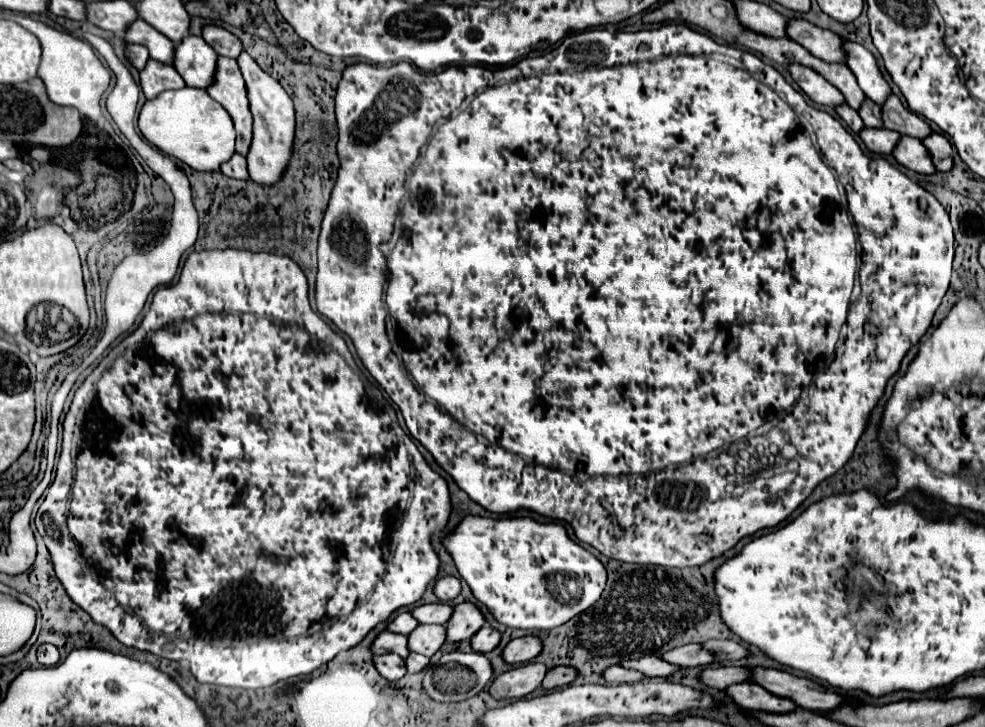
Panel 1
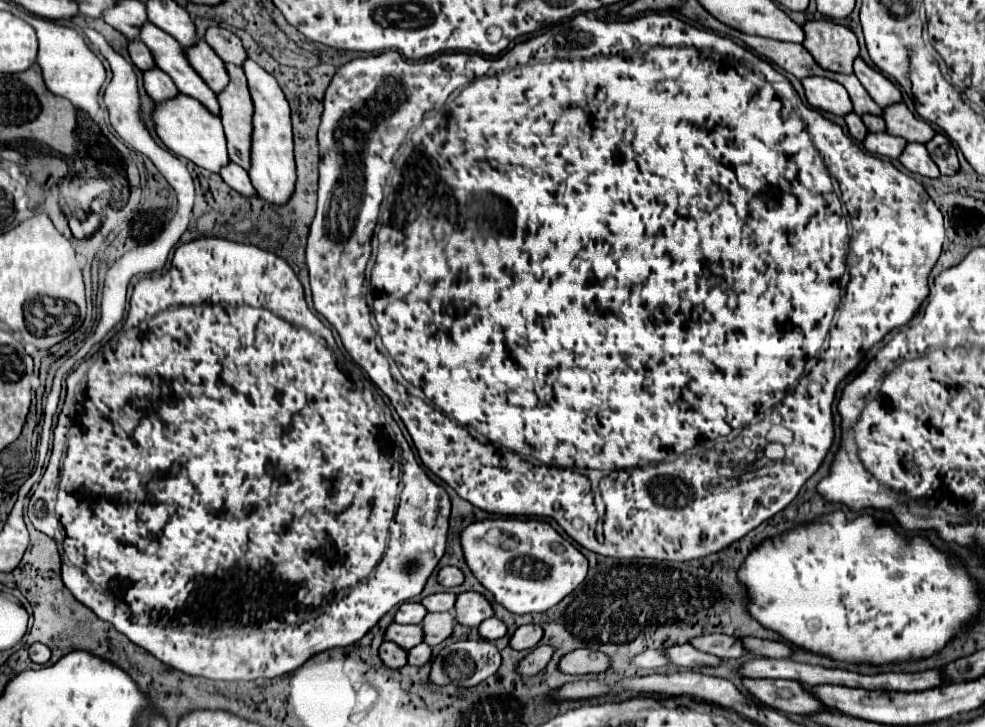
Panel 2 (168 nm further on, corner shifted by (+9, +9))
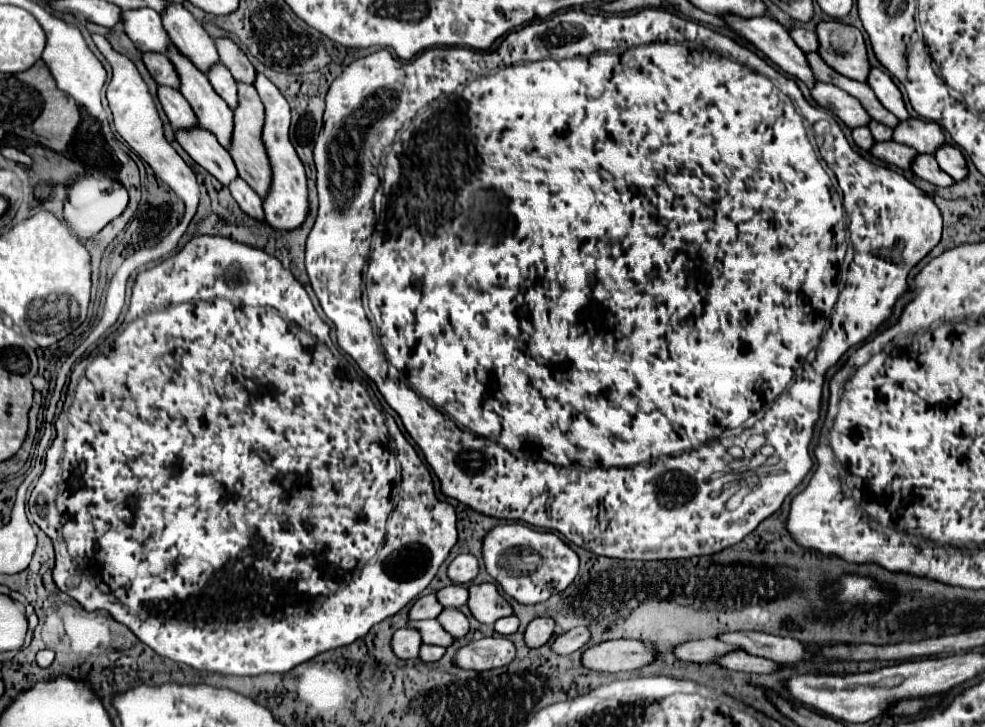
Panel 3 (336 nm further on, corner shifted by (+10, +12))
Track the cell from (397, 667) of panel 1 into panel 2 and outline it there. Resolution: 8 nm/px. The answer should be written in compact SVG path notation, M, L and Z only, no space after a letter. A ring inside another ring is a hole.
M384 641L384 643L382 643L382 647L380 647L380 657L382 657L382 661L384 661L388 667L392 667L392 669L400 669L400 667L404 667L404 665L408 663L408 651L402 649L402 647L398 647L398 645L392 643L392 641Z

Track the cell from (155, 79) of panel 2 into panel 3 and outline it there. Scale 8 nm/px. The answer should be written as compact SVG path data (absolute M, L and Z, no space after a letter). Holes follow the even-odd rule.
M157 86L157 96L159 96L159 102L161 102L167 118L171 120L173 128L197 124L193 108L189 106L189 102L183 98L183 94L179 90L173 90L169 86Z

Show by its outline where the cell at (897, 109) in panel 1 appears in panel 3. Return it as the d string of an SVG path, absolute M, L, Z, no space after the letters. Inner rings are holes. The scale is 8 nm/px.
M921 118L901 120L893 128L893 140L907 144L921 154L925 154L925 152L933 154L945 142L939 124L929 122L929 120L921 120Z

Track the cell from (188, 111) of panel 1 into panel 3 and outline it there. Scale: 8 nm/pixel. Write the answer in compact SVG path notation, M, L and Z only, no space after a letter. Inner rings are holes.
M195 124L191 128L175 130L175 138L181 144L181 148L199 166L203 166L209 174L213 174L221 184L227 186L231 180L237 178L237 168L229 152L225 152L225 148L219 144L213 132Z

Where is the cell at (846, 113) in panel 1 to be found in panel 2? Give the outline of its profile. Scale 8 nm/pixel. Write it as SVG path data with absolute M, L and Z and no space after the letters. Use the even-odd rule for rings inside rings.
M848 113L848 115L844 117L844 121L846 121L848 131L850 131L850 135L852 135L854 139L862 141L862 139L868 135L868 131L866 131L866 127L864 127L862 119L860 119L856 113Z

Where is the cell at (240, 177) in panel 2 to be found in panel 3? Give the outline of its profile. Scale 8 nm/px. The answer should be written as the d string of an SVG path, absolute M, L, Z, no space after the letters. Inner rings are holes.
M235 178L233 184L229 184L229 190L231 190L235 202L241 206L243 212L247 212L249 216L253 216L257 220L263 218L261 198L257 192L253 192L253 188L249 188L249 184L243 178Z

